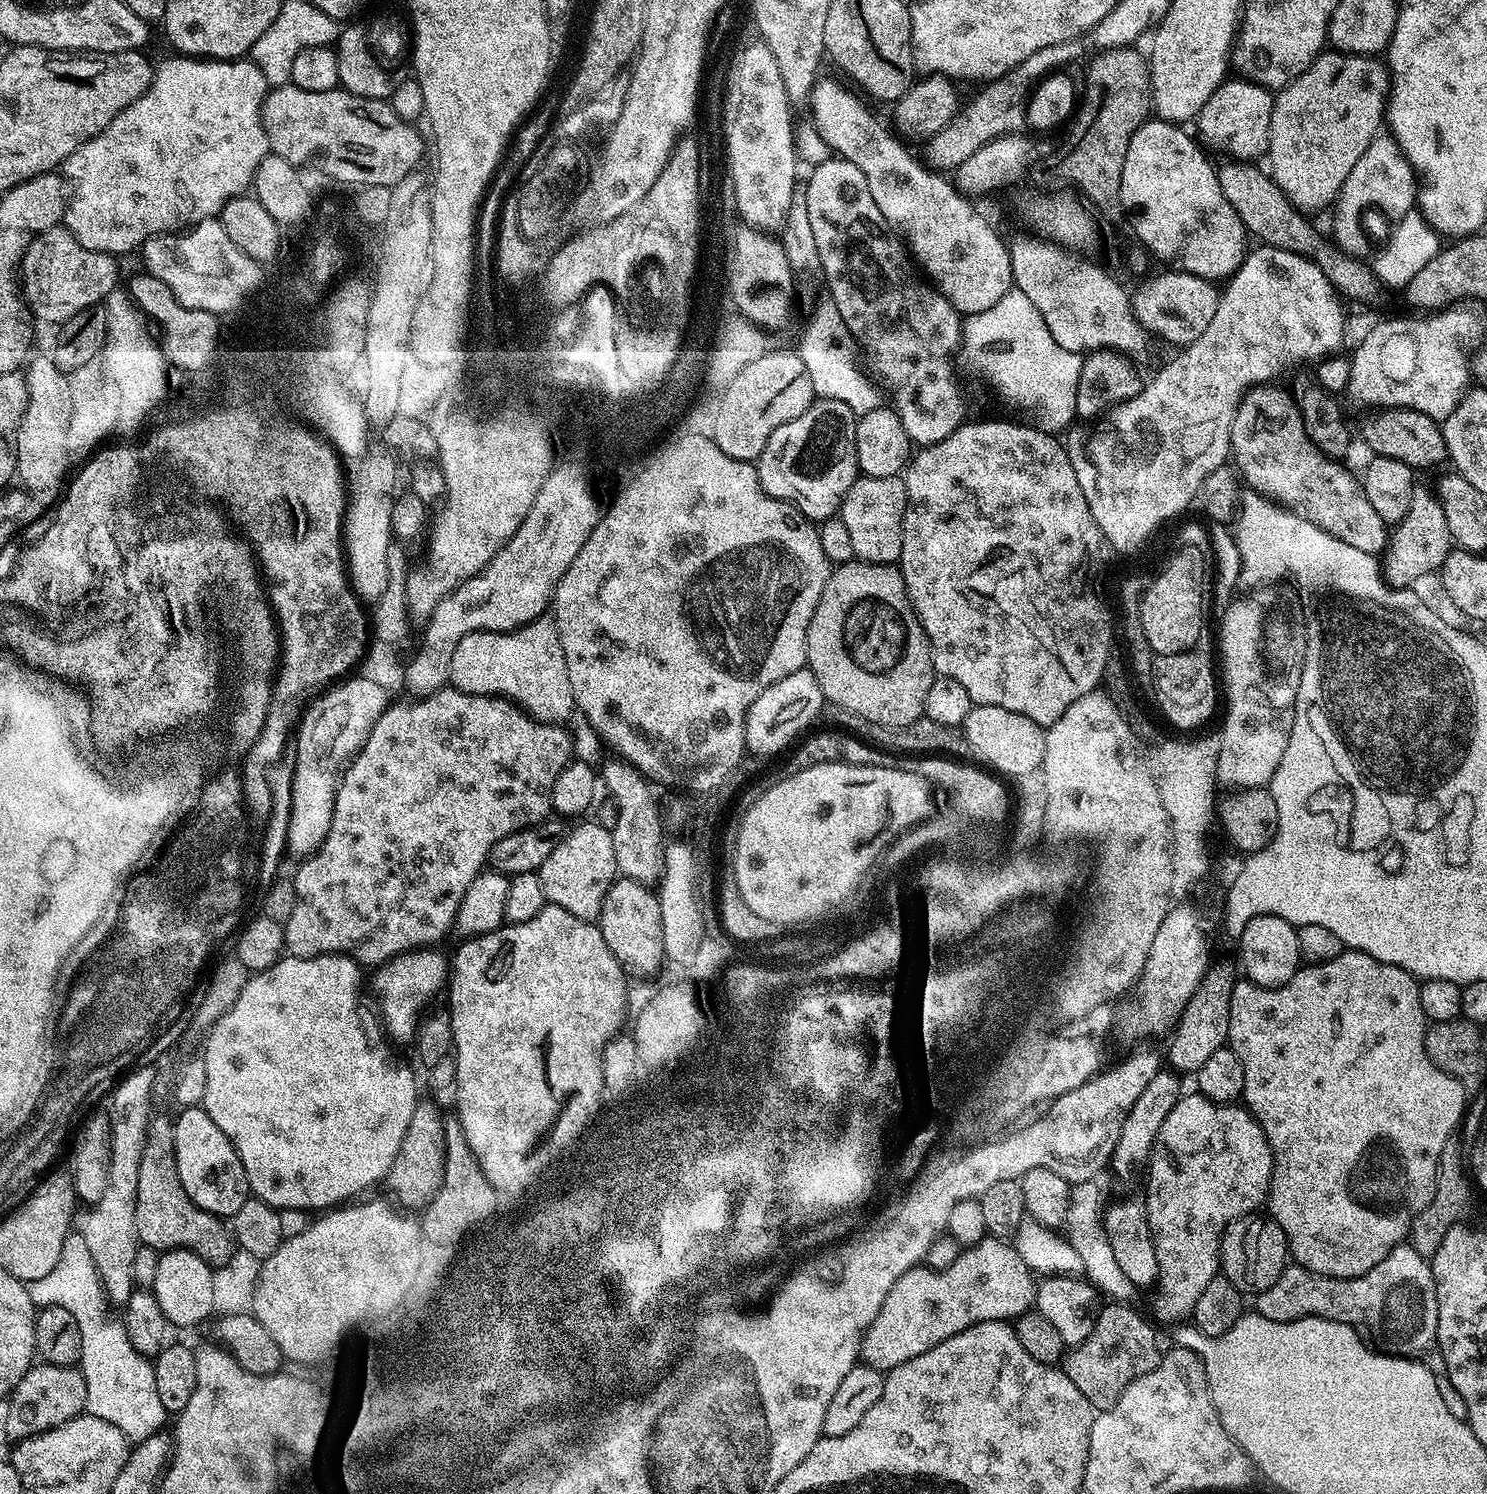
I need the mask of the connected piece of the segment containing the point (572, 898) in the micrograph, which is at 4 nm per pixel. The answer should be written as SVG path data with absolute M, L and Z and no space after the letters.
M600 824L578 825L565 835L557 848L550 850L550 858L542 862L538 871L548 904L557 904L583 920L595 921L606 890L618 876L611 831Z

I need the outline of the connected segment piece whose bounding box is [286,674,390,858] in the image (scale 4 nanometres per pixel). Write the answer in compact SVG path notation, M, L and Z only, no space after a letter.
M361 674L323 691L305 707L295 733L296 767L293 770L293 802L290 805L287 855L307 858L319 848L330 830L334 798L340 777L370 730L390 703L390 692L368 682Z

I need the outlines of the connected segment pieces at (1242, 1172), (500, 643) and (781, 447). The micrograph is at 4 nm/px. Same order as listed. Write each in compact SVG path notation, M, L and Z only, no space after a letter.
M1199 1094L1181 1095L1180 1101L1174 1106L1174 1110L1170 1110L1170 1114L1166 1114L1166 1122L1162 1122L1162 1126L1158 1130L1158 1138L1152 1147L1152 1159L1149 1160L1146 1169L1146 1177L1148 1176L1148 1197L1142 1200L1145 1213L1148 1217L1148 1229L1152 1235L1154 1242L1154 1254L1158 1258L1158 1268L1160 1274L1158 1277L1158 1289L1160 1293L1156 1296L1156 1312L1162 1319L1167 1322L1180 1322L1185 1319L1194 1310L1194 1306L1201 1296L1202 1290L1206 1290L1206 1285L1212 1281L1215 1276L1221 1275L1220 1266L1220 1243L1224 1237L1224 1232L1229 1228L1235 1220L1241 1220L1244 1216L1253 1215L1257 1211L1259 1204L1263 1205L1267 1201L1269 1191L1272 1187L1272 1166L1274 1157L1272 1148L1268 1145L1268 1139L1259 1121L1248 1111L1247 1107L1241 1106L1239 1103L1217 1104L1215 1100L1211 1100L1208 1096Z
M545 614L514 632L471 632L458 642L454 658L450 658L448 684L472 696L517 698L524 696L522 708L541 724L563 725L577 711L574 690L570 690L570 674L566 674L566 658L558 638L556 621Z
M813 399L812 405L794 422L786 422L786 426L778 426L774 434L770 434L770 442L766 442L766 450L762 450L760 459L755 461L756 472L760 475L760 485L766 494L779 500L790 502L807 520L819 522L829 520L839 513L844 505L850 486L858 479L856 467L856 421L857 413L846 406L846 402Z

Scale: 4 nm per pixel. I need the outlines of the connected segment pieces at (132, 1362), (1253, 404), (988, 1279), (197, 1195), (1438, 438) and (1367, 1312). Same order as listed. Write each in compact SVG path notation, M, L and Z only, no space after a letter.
M69 1231L54 1270L43 1278L27 1281L27 1286L32 1304L57 1304L70 1310L70 1314L74 1314L74 1322L78 1322L78 1330L82 1330L78 1367L86 1378L87 1415L102 1418L102 1422L114 1426L132 1442L142 1441L161 1431L166 1413L158 1399L152 1360L134 1350L123 1319L108 1309L110 1299L94 1264L94 1257L86 1246L83 1231Z
M1256 386L1240 401L1232 420L1232 451L1243 481L1253 491L1299 510L1330 534L1350 542L1358 550L1379 557L1389 547L1389 525L1370 506L1364 485L1332 457L1312 444L1302 422L1302 414L1291 395L1280 388Z
M985 1238L961 1252L964 1253L941 1272L931 1272L928 1266L917 1266L894 1284L890 1294L886 1294L886 1302L882 1302L882 1310L878 1310L864 1336L863 1363L881 1370L902 1366L902 1362L910 1362L910 1358L926 1354L926 1350L938 1346L938 1342L946 1342L946 1338L966 1330L971 1324L991 1320L1012 1322L1035 1305L1037 1277L1007 1239Z
M203 1107L185 1108L179 1114L181 1116L177 1115L174 1120L176 1125L174 1146L176 1147L176 1165L178 1174L182 1178L182 1186L189 1198L202 1210L221 1218L231 1218L235 1212L242 1210L244 1203L250 1199L250 1189L246 1170L242 1166L242 1158L238 1158L230 1138L226 1138L226 1134L222 1134L222 1130L218 1130L214 1118L210 1118L210 1114L206 1114Z
M1376 408L1360 424L1360 436L1369 448L1369 453L1398 458L1398 462L1406 462L1413 470L1432 468L1444 462L1448 455L1444 441L1444 429L1437 421L1426 414L1409 408Z
M1411 1243L1399 1244L1382 1258L1382 1262L1378 1262L1378 1266L1374 1266L1374 1270L1366 1270L1366 1274L1354 1278L1314 1274L1301 1264L1289 1263L1278 1282L1274 1282L1270 1290L1259 1293L1255 1300L1255 1311L1274 1322L1294 1322L1307 1316L1342 1322L1355 1328L1389 1356L1419 1360L1435 1374L1438 1390L1450 1414L1459 1420L1467 1420L1466 1402L1462 1402L1462 1394L1454 1390L1446 1374L1446 1362L1436 1341L1438 1298L1432 1266L1425 1256L1412 1248Z

